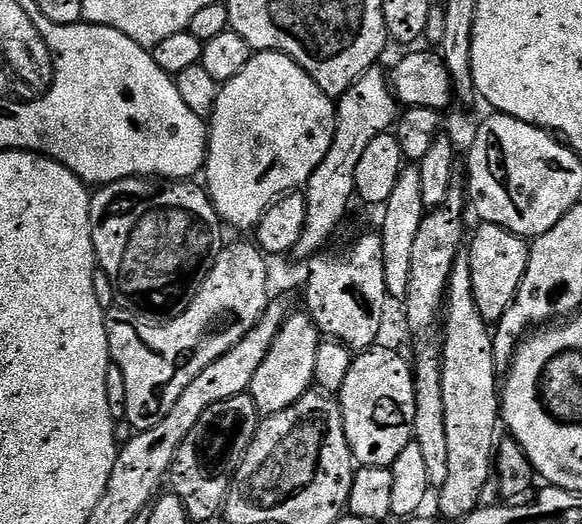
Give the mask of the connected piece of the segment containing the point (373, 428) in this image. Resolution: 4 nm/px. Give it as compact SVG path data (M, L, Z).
M374 346L368 352L354 355L351 370L339 393L339 403L343 414L343 430L353 452L353 459L361 466L383 466L392 468L395 458L403 454L403 446L414 443L415 426L415 386L410 361L405 361L393 348Z

